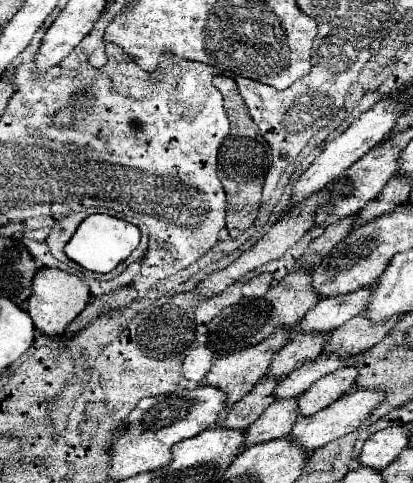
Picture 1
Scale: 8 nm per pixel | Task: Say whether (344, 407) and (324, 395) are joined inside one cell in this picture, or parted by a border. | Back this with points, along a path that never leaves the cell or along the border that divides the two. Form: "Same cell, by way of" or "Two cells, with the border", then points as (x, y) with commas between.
Two cells, with the border (298, 416), (313, 416), (313, 414), (324, 410), (327, 406), (333, 404), (335, 400), (342, 398), (350, 391)

